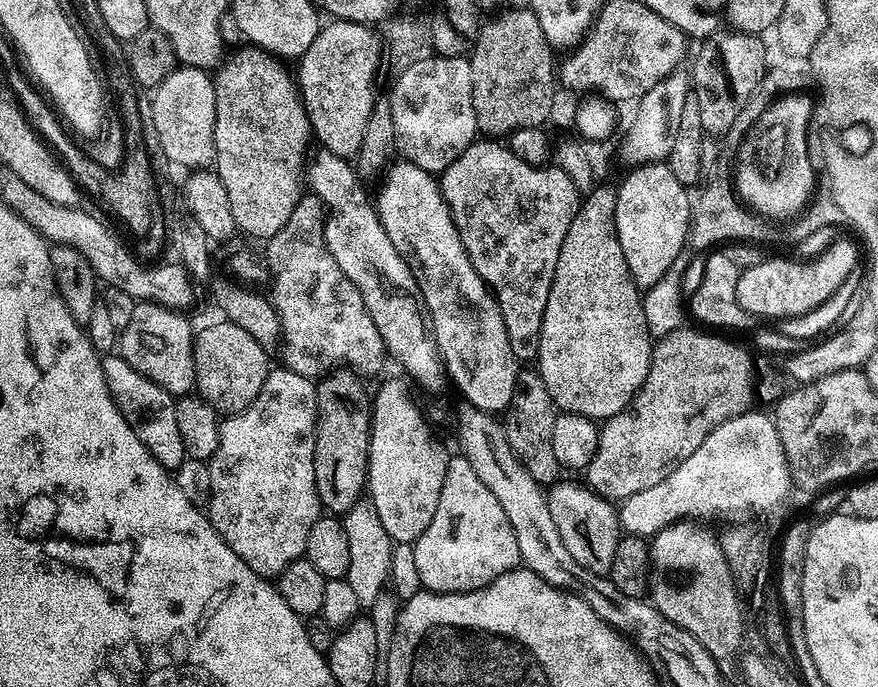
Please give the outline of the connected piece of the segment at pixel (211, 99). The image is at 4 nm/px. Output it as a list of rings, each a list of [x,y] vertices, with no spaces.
[[[177,66],[151,93],[152,122],[158,132],[162,150],[172,166],[181,164],[184,170],[204,170],[216,159],[214,146],[214,114],[216,85],[203,68]]]

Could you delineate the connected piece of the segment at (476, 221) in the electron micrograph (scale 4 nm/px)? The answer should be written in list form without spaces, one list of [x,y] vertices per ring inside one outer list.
[[[477,138],[473,140],[469,148],[462,150],[462,154],[458,154],[458,158],[454,158],[454,162],[450,162],[450,166],[446,166],[446,170],[439,173],[438,183],[440,193],[444,195],[444,201],[452,215],[454,226],[458,230],[458,238],[462,238],[462,246],[474,266],[474,270],[480,275],[482,282],[490,289],[492,295],[496,297],[498,306],[502,310],[502,322],[506,322],[506,334],[510,338],[510,350],[514,350],[517,361],[535,361],[538,354],[540,331],[542,330],[542,314],[546,314],[546,298],[550,298],[550,286],[554,282],[554,266],[558,266],[558,250],[562,250],[566,230],[570,230],[570,222],[574,222],[574,214],[578,214],[582,195],[575,188],[574,182],[570,180],[569,174],[564,173],[562,169],[555,166],[541,166],[530,162],[522,162],[522,158],[518,158],[518,154],[514,154],[508,149],[507,143],[496,138]]]

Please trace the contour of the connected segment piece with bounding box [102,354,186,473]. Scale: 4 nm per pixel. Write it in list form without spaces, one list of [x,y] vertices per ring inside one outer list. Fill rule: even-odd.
[[[108,354],[102,359],[102,370],[106,374],[106,384],[110,386],[110,392],[118,410],[130,422],[130,430],[142,438],[142,442],[154,454],[154,458],[166,471],[175,473],[178,466],[186,459],[182,433],[178,431],[178,410],[176,409],[177,397],[171,396],[158,382],[150,382],[130,362],[126,362],[119,354]]]

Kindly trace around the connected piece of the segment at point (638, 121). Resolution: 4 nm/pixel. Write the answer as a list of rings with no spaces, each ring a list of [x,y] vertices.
[[[684,70],[670,73],[658,86],[651,88],[641,96],[635,105],[636,117],[624,136],[624,141],[619,142],[618,152],[624,155],[628,166],[651,162],[662,162],[667,159],[674,146],[674,134],[678,134],[678,118],[682,118],[682,106],[686,106],[686,98],[690,95],[690,76]]]

